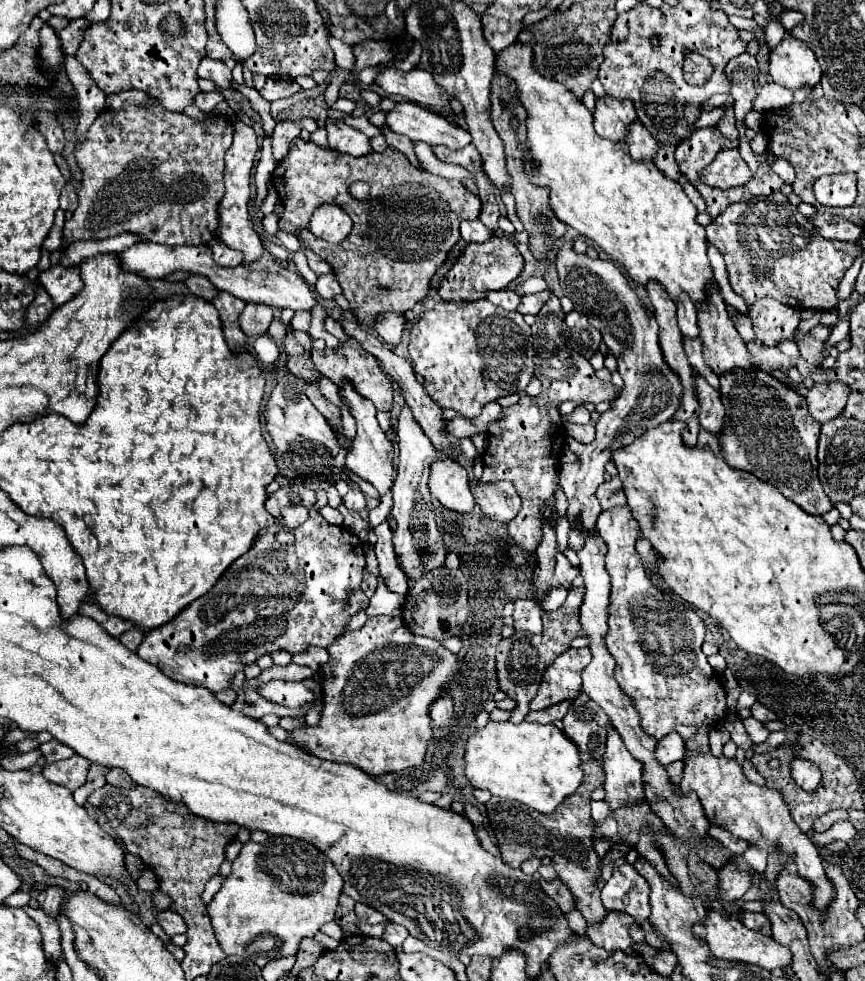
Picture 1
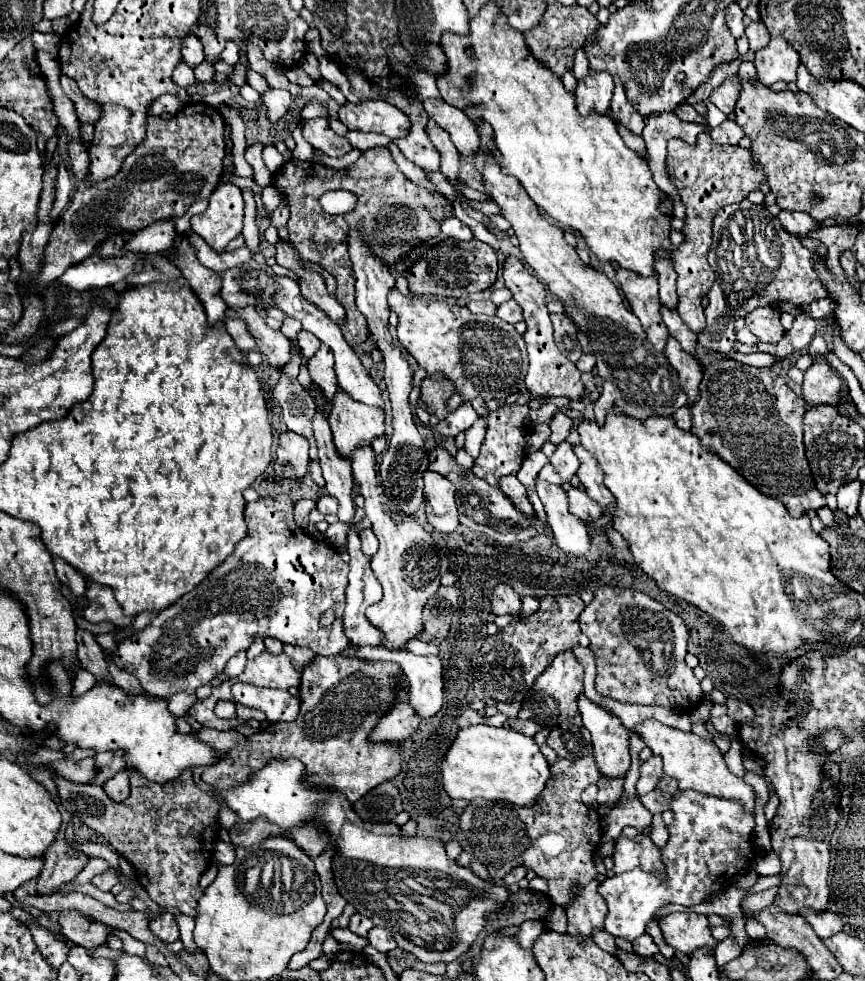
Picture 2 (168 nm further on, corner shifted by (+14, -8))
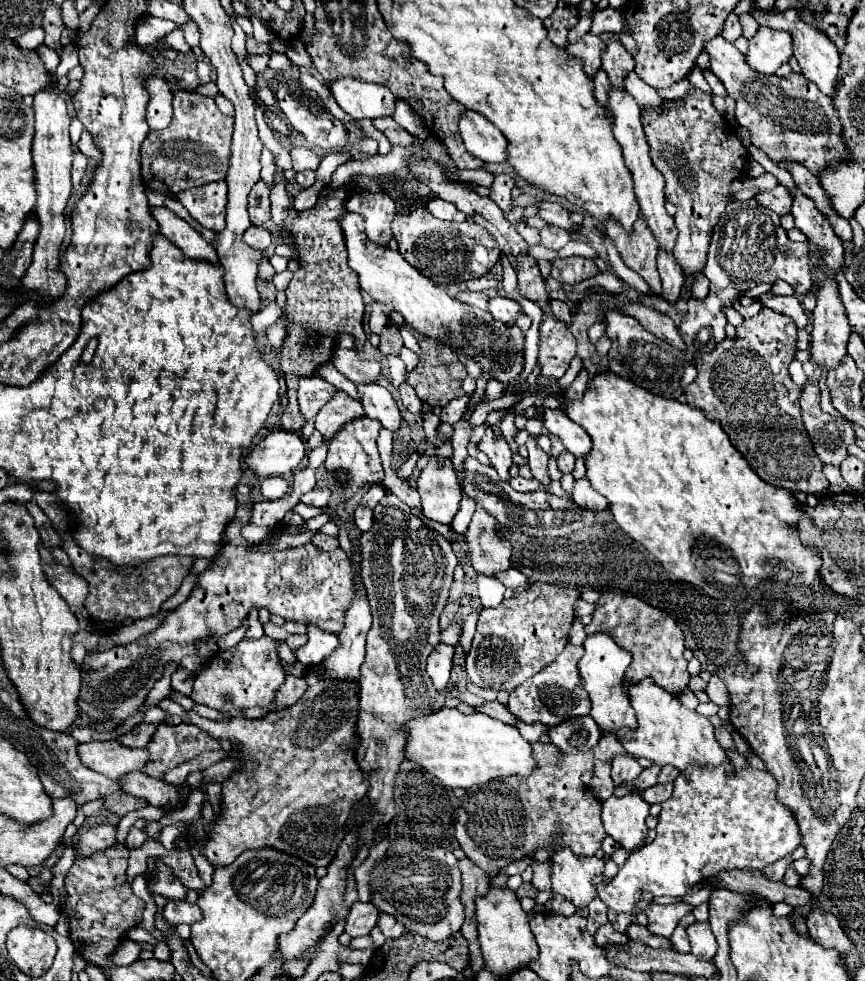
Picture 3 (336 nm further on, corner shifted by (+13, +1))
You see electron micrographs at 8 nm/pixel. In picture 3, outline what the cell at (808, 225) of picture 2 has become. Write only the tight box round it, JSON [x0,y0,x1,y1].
[755,185,791,215]

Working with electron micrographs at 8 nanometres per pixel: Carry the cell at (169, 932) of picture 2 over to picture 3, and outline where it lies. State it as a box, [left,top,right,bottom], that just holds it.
[165,901,201,925]

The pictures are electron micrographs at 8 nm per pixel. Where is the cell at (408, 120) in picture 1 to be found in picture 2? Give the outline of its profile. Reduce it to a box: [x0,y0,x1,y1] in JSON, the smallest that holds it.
[338,100,410,140]

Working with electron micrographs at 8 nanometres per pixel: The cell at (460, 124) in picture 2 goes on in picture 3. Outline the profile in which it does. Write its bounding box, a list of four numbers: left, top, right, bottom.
[459,111,507,163]

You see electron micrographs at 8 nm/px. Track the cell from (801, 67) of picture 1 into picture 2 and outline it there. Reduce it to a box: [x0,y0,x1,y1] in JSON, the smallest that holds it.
[754,38,800,86]

